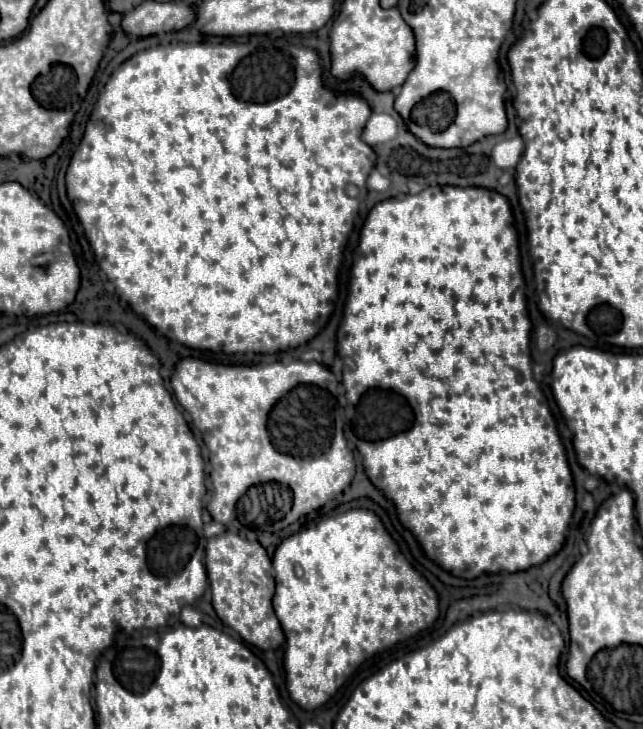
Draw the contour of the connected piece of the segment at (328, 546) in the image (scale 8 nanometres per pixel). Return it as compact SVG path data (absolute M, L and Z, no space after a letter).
M350 509L346 513L340 513L336 517L324 519L314 527L302 529L294 535L290 535L288 539L284 539L280 543L280 547L274 553L272 559L274 571L276 571L276 595L274 595L274 611L282 623L282 629L286 633L286 653L284 653L284 667L286 667L286 687L290 691L290 697L304 709L316 709L322 703L326 703L342 685L344 681L354 673L356 665L360 665L362 661L366 661L368 657L372 657L374 653L382 651L382 649L390 649L392 645L408 639L412 633L428 627L430 623L434 623L440 615L438 611L438 595L434 591L434 587L408 563L408 559L402 555L400 547L396 545L396 541L390 537L388 529L384 527L384 523L380 521L380 517L368 509Z

